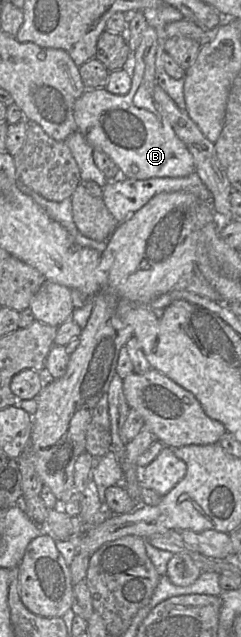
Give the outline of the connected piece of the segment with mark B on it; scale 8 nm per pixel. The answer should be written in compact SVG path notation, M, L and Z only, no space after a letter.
M148 25L135 52L131 73L132 85L129 92L125 95L118 95L107 91L106 88L85 89L74 104L77 130L84 136L89 145L102 150L115 162L121 170L121 177L137 180L153 177L185 177L195 171L192 154L176 135L167 118L159 111L154 100L154 88L157 84L155 65L157 47L156 30Z

